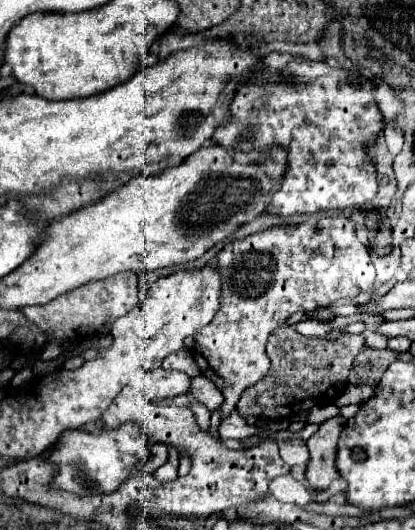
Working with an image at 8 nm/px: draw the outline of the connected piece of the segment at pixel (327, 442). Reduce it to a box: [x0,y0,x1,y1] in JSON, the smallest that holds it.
[305,420,343,490]

